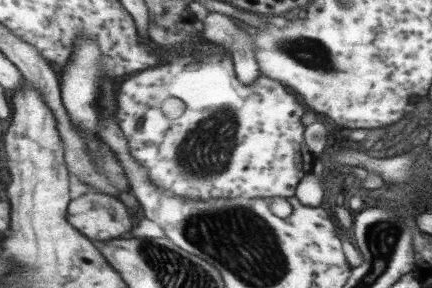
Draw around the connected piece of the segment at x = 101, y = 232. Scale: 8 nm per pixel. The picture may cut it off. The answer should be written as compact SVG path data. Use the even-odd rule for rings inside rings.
M88 191L72 199L68 219L76 230L92 241L124 236L132 228L128 209L114 196Z

